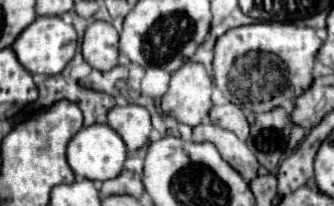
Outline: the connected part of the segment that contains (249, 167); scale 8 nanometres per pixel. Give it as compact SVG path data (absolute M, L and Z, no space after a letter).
M200 123L198 127L194 127L194 135L192 139L196 143L204 143L210 141L218 147L220 155L224 161L228 161L238 173L242 173L242 177L246 177L246 181L252 181L258 173L258 159L254 157L254 153L250 153L248 145L244 141L240 141L232 131L222 129L214 123Z

